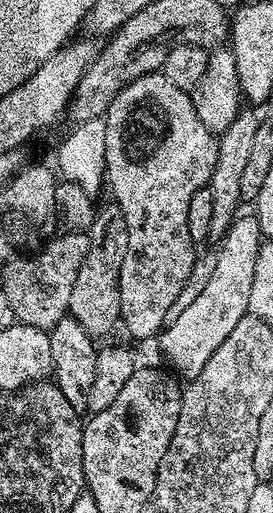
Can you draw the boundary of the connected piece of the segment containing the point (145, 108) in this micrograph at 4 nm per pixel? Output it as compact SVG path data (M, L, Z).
M160 71L135 78L135 82L119 90L103 119L107 126L107 188L113 191L112 199L127 222L127 254L119 270L120 323L123 328L125 324L135 339L145 340L148 336L156 337L165 328L167 310L183 289L197 260L191 230L187 230L187 206L191 206L195 190L208 185L215 170L218 137L199 122L192 95L179 86L171 86Z

